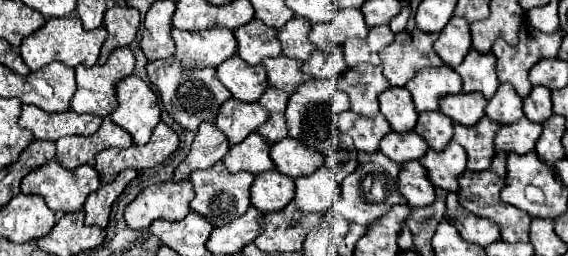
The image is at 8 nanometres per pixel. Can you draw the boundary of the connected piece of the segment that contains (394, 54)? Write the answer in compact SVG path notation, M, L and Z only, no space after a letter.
M418 28L398 32L394 42L386 46L380 54L384 76L390 86L404 86L422 68L444 64L434 52L434 42L438 34L422 32Z

